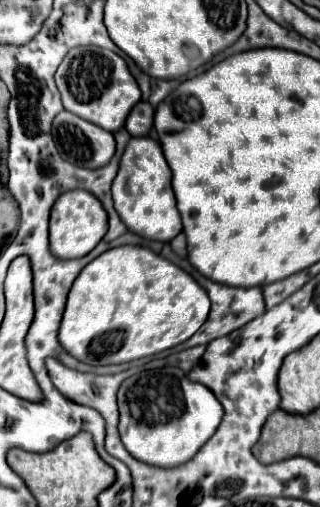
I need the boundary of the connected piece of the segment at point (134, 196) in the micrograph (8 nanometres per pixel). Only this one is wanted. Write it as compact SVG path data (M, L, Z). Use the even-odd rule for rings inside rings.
M149 136L129 140L121 156L119 174L113 180L113 200L115 210L127 224L127 228L147 240L169 242L183 230L171 190L171 170L165 162L161 144Z

